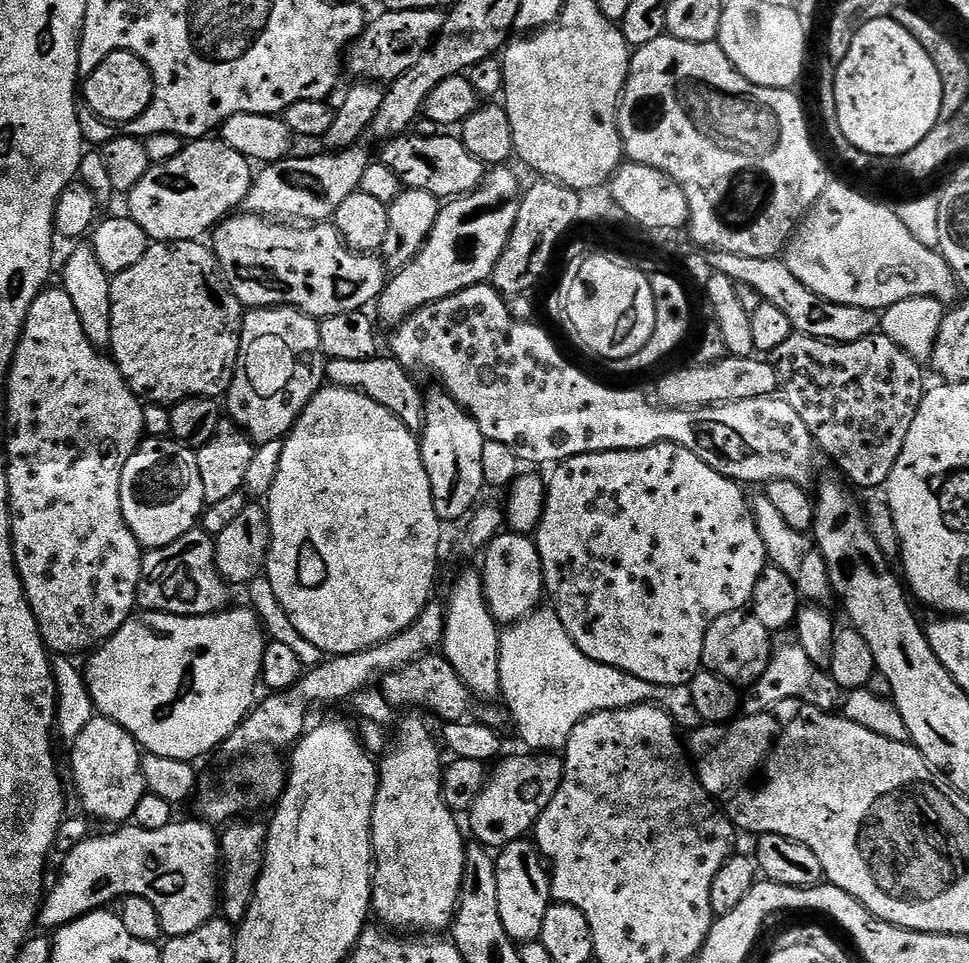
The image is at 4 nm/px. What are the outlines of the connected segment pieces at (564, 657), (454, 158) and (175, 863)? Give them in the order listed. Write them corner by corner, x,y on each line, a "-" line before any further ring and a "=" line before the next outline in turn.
544,607
507,625
500,634
500,696
505,700
503,703
511,723
512,720
516,723
521,742
528,747
525,749
540,754
559,753
567,746
574,726
590,714
639,704
663,708
681,729
701,727
694,694
688,684
666,688
663,684
651,684
642,678
634,678
634,674
619,672
617,668
586,658
570,634
566,634
566,626
562,626
555,611
=
405,134
395,136
383,145
378,156
379,163
385,164
400,180
405,189
414,192
429,192
438,198
467,196
484,183
486,165
465,150
464,143
455,135
418,136
=
197,818
167,824
162,830
121,828
121,832
109,836
84,839
66,853
56,885
51,885
42,901
38,913
41,925
55,930
86,914
107,909
111,900
126,896
141,896
151,902
168,938
190,934
217,915
220,841
211,823

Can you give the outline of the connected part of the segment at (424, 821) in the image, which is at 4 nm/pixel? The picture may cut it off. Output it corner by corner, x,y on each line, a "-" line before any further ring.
408,714
405,716
408,716
408,717
406,717
405,720
402,721
400,724
400,737
397,738
396,745
394,745
392,748
392,753
390,753
391,752
391,748
390,748
390,751
387,753
387,755
385,755
383,757
383,759
385,758
385,760
383,761
381,759
378,764
378,775
380,778
380,785
378,786
378,790
376,791
376,801
374,802
374,810
372,811
372,850
374,853
374,871
372,874
372,907
371,907
371,911
374,913
375,919
377,916
377,918
381,920
381,921
380,920
377,920
377,921
379,921
379,923
381,925
387,926
389,929
404,930
404,929
400,929
400,928
413,928
413,930
416,931
413,933
416,933
416,934
440,934
440,933
443,933
443,932
440,932
443,930
443,928
445,931
445,929
447,929
449,927
449,925
451,925
452,918
456,914
456,903
458,902
458,898
460,897
460,887
462,886
462,878
464,877
464,849
466,847
466,839
464,840
463,834
460,833
459,826
456,825
457,817
454,815
452,809
450,809
446,806
446,802
444,801
444,782
442,779
442,763
440,764
441,745
438,743
438,740
437,740
438,745
436,745
435,738
432,737
430,733
428,733
428,724
426,721
423,720
422,717
420,717
423,715

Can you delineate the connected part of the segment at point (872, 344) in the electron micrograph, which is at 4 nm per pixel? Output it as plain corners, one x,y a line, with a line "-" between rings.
794,334
786,342
782,342
782,346
778,346
778,350
774,353
774,367
779,373
779,379
784,383
782,388
783,399
788,400
790,406
794,406
795,412
798,413
798,418
802,418
802,422
806,422
808,433
812,436
815,447
823,455
825,452
858,487
883,489
894,470
894,462
898,462
898,454
902,454
906,434
910,434
910,422
914,422
914,414
918,414
918,406
926,391
924,372
920,369
923,368
921,363
913,359
912,356
907,356
900,349
899,344
894,343
889,336
883,334
873,334
849,344
833,344
830,340
816,340
812,336

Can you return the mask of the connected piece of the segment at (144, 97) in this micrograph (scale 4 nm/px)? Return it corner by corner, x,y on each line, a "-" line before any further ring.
117,54
107,56
94,71
83,77
78,88
78,100
81,112
91,114
92,119
102,122
106,134
113,136
130,136
130,122
148,115
150,102
154,102
154,82
146,62
135,58
125,58

